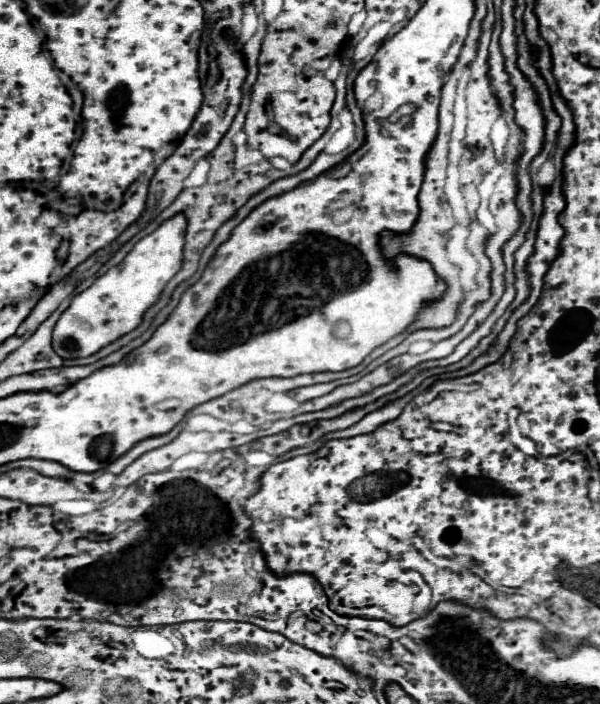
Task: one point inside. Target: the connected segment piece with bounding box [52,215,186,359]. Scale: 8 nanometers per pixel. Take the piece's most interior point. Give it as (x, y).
(114, 305)

